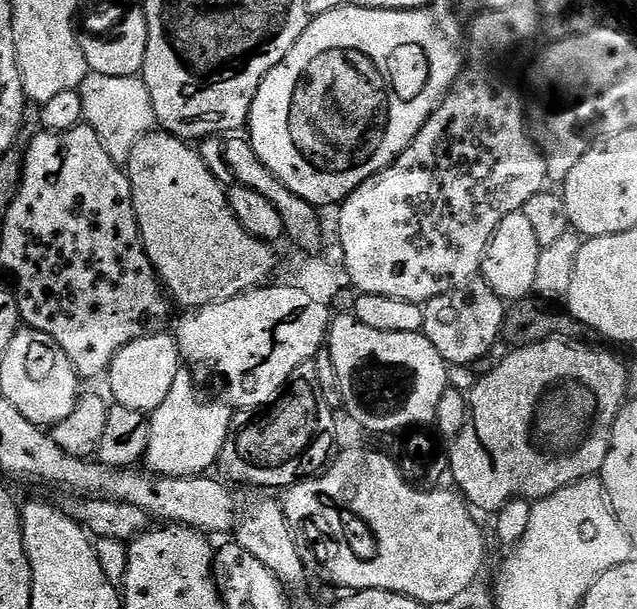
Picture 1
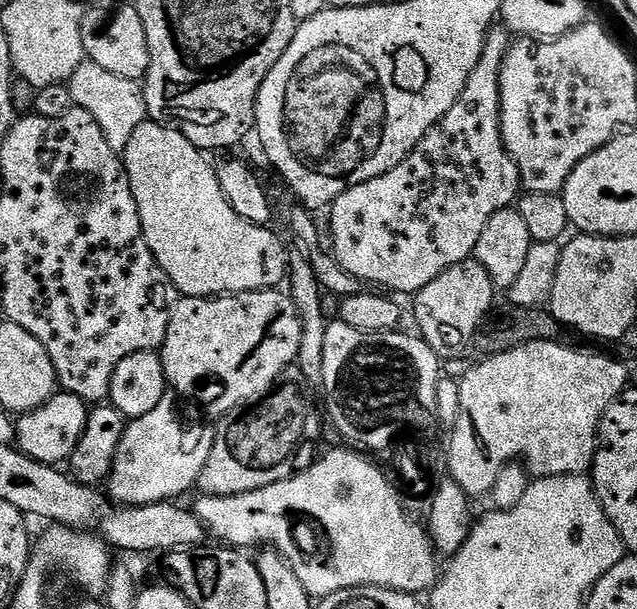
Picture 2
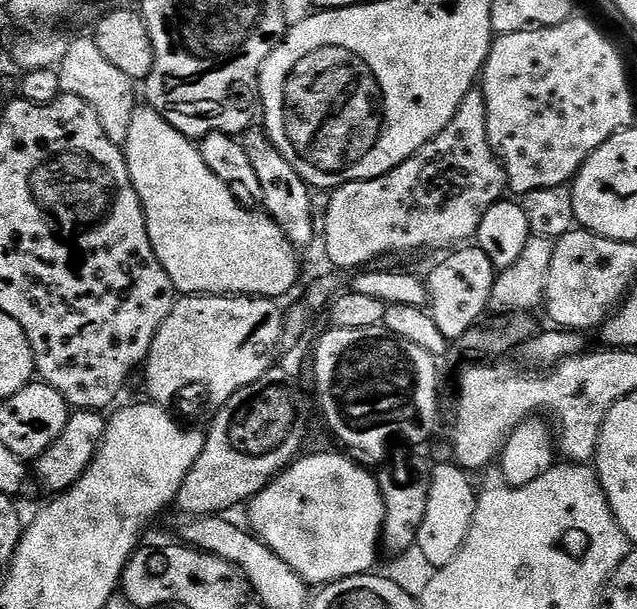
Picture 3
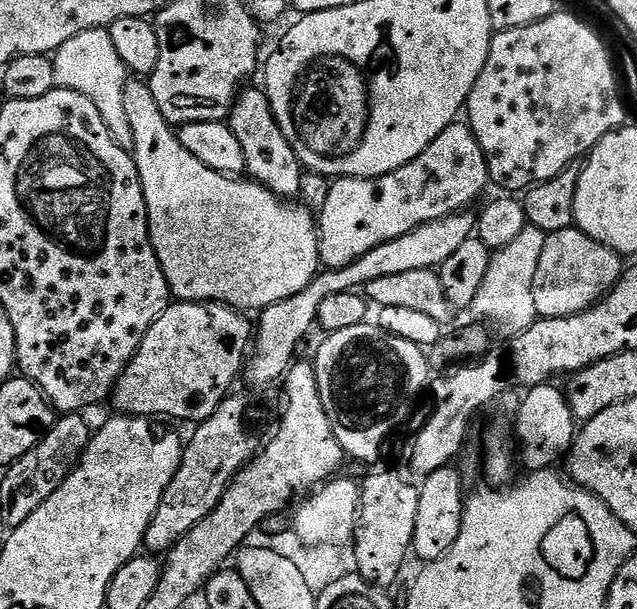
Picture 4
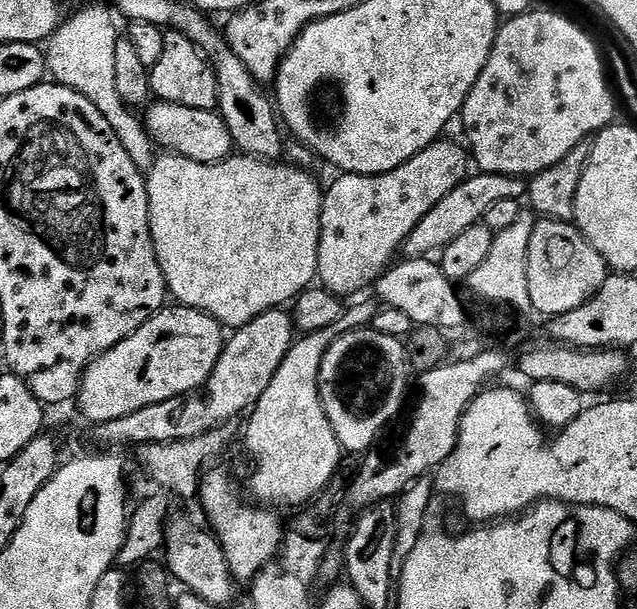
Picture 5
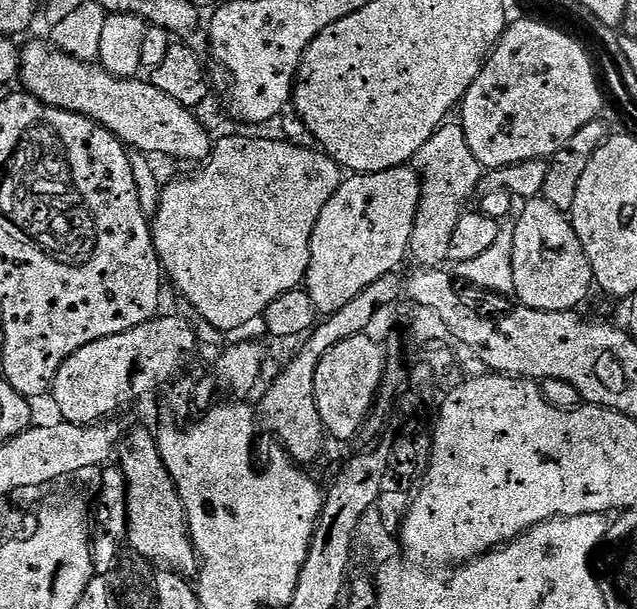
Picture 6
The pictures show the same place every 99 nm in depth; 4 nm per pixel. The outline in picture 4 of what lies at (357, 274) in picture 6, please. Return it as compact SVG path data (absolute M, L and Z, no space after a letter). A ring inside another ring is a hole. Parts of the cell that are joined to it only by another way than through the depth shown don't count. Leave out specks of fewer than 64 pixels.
M457 122L451 124L446 130L442 130L442 134L438 134L438 138L434 138L434 142L430 142L430 146L426 146L426 150L422 150L422 154L418 154L418 158L414 158L414 162L410 162L406 166L402 166L398 170L394 170L385 176L379 176L373 180L357 180L355 178L340 178L333 183L330 195L326 197L326 206L322 206L322 210L318 213L318 235L320 238L320 263L325 269L341 268L342 266L350 266L350 262L354 262L358 258L362 258L362 254L367 254L369 250L374 250L374 246L382 246L382 242L394 242L394 238L402 238L402 234L410 234L418 226L422 226L426 222L434 222L443 216L452 216L455 212L462 212L471 209L472 203L479 198L484 192L484 187L489 187L488 167L486 166L486 158L482 154L482 150L478 146L478 142L474 138L474 134L470 131L467 123Z

